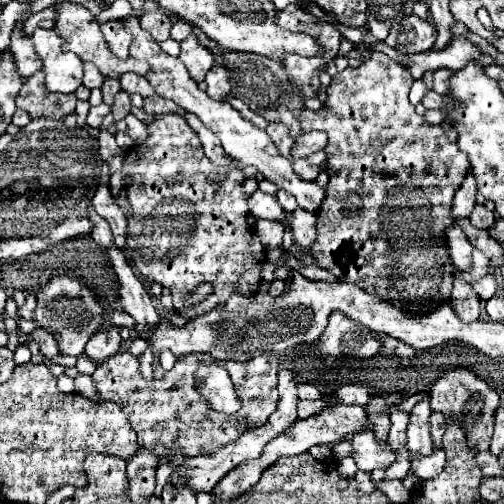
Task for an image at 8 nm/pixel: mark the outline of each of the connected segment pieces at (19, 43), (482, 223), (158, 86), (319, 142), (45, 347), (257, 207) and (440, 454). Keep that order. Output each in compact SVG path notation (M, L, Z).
M24 16L24 18L18 20L16 30L12 32L12 42L10 42L10 52L12 52L12 56L14 56L16 70L18 70L18 74L20 74L24 80L28 80L36 70L42 68L40 58L36 56L36 50L34 50L32 40L22 38L22 32L20 32L20 24L22 24L26 18L28 18L28 16Z
M476 206L474 210L472 210L472 214L470 214L470 222L472 222L472 226L476 226L476 228L490 228L494 222L496 222L496 216L494 216L494 212L490 212L490 210L486 210L486 206Z
M126 16L122 18L122 24L124 28L128 28L128 34L132 36L132 44L130 44L130 58L136 58L136 60L144 60L148 62L150 70L146 74L146 80L154 86L156 94L162 96L162 98L170 98L174 100L180 108L184 108L186 112L192 112L196 114L202 124L206 128L210 128L222 142L222 148L226 154L230 154L232 158L244 162L244 164L252 164L258 168L258 172L262 172L266 176L266 180L274 182L276 186L280 186L282 190L290 192L296 200L298 200L298 206L308 210L308 212L316 212L324 200L324 188L316 186L314 182L306 182L306 180L300 180L294 170L292 170L292 162L288 158L284 158L280 152L276 152L276 146L272 144L270 136L266 134L266 130L254 126L250 120L242 118L238 110L234 110L228 102L222 102L222 100L214 100L210 98L204 90L198 88L198 84L188 76L188 70L186 66L174 58L174 56L168 56L160 44L156 40L152 40L152 36L148 36L148 32L144 32L138 24L138 18L136 16Z
M308 132L308 134L302 134L298 138L298 142L294 142L292 152L290 152L290 158L292 160L304 158L304 156L308 156L312 152L322 150L326 144L328 144L328 138L326 138L324 132Z
M36 328L36 330L30 334L30 338L38 342L42 354L44 354L48 360L54 360L56 356L60 356L60 346L58 346L56 338L54 338L48 330L44 330L44 328Z
M256 190L254 194L250 194L248 198L248 210L256 216L256 218L268 218L268 220L284 220L284 210L278 204L276 196L264 194L262 190Z
M432 448L432 454L430 456L422 456L422 454L416 454L412 458L412 472L420 478L420 480L428 480L428 478L434 478L440 474L440 470L444 468L446 464L446 454L442 448Z

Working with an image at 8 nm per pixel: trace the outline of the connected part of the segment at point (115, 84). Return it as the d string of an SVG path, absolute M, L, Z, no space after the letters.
M106 78L104 84L102 84L102 94L104 94L104 102L106 104L112 104L114 100L114 94L120 92L120 82L116 78Z

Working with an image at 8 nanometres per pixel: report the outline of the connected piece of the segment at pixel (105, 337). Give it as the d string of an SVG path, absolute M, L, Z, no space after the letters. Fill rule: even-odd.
M116 326L102 328L100 332L96 332L96 336L92 336L92 340L88 340L86 354L96 362L104 362L106 358L114 356L120 350L120 344L122 344L120 328Z

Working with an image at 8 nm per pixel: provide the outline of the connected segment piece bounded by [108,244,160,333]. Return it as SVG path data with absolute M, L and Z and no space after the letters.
M114 244L108 248L108 258L112 262L112 270L118 278L118 288L120 288L120 308L124 312L128 312L130 316L134 316L136 326L134 330L138 333L147 332L156 326L156 320L160 320L152 298L146 290L146 286L142 284L142 280L134 274L132 266L128 264L126 256L122 254L120 248L116 248Z

